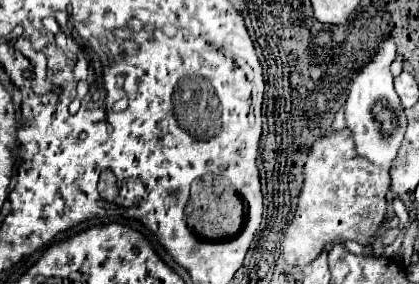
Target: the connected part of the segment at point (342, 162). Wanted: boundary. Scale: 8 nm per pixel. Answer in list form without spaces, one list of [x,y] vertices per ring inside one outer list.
[[[349,130],[319,138],[309,152],[307,164],[303,168],[303,176],[305,176],[305,184],[299,194],[297,212],[295,212],[295,218],[291,220],[289,228],[285,230],[283,242],[281,242],[281,254],[283,254],[285,262],[305,268],[323,250],[323,246],[333,240],[357,240],[361,244],[369,244],[369,238],[375,234],[377,226],[381,224],[381,220],[385,216],[385,208],[387,208],[385,192],[391,182],[389,182],[389,172],[385,168],[375,166],[367,158],[357,154],[355,144],[349,136]]]

